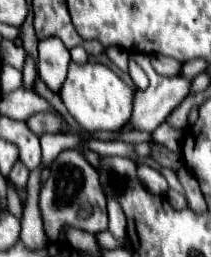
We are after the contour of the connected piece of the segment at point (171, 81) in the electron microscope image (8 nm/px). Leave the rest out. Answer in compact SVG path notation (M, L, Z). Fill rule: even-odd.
M137 54L135 60L143 66L149 76L147 90L135 90L133 98L133 114L129 124L139 132L153 132L165 118L173 112L173 108L189 94L191 80L185 76L159 76L145 54Z

